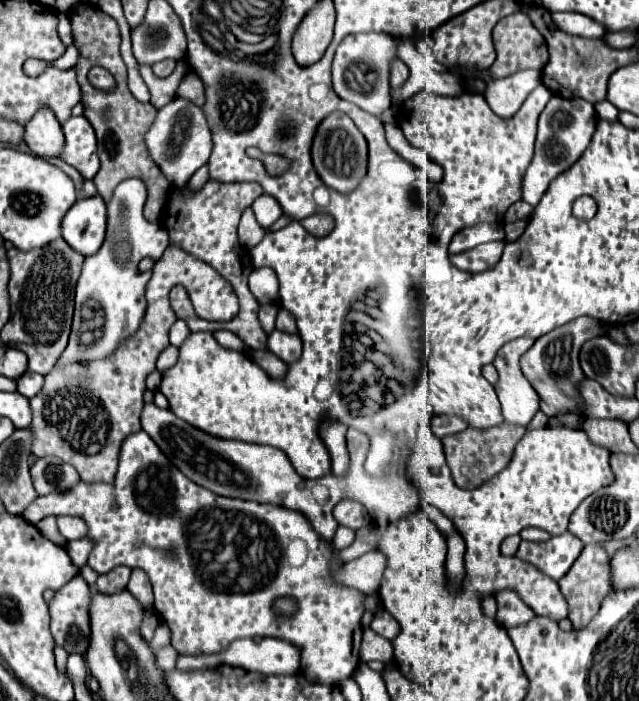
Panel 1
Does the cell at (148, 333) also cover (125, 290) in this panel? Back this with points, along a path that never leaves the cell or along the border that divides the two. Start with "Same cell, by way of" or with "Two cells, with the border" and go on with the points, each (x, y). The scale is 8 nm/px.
Two cells, with the border (74, 362), (88, 364), (110, 358), (124, 341), (127, 341), (138, 332), (146, 316), (146, 289), (152, 278), (152, 272)

